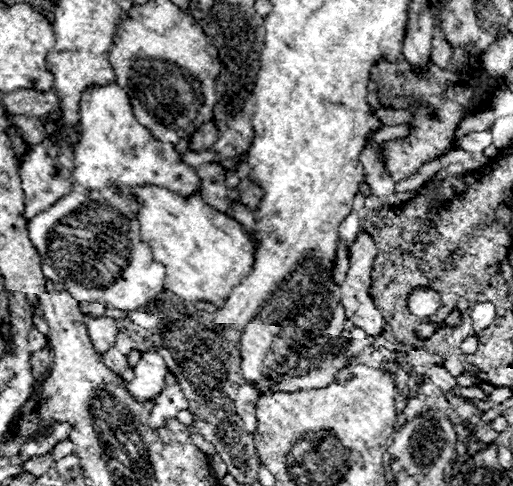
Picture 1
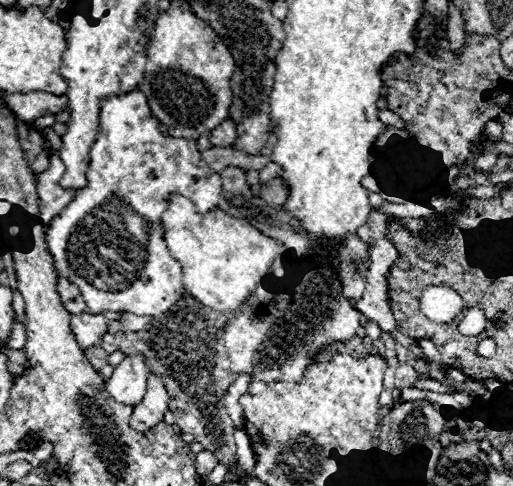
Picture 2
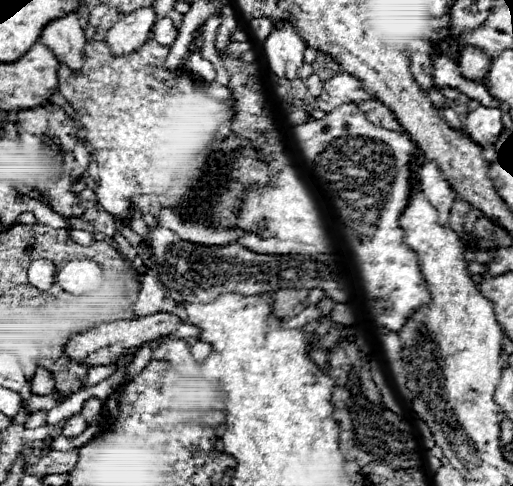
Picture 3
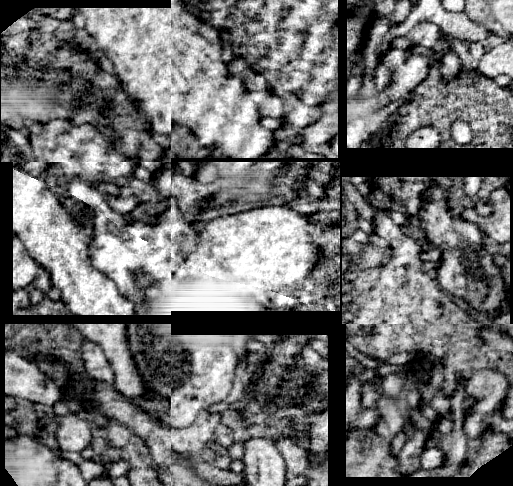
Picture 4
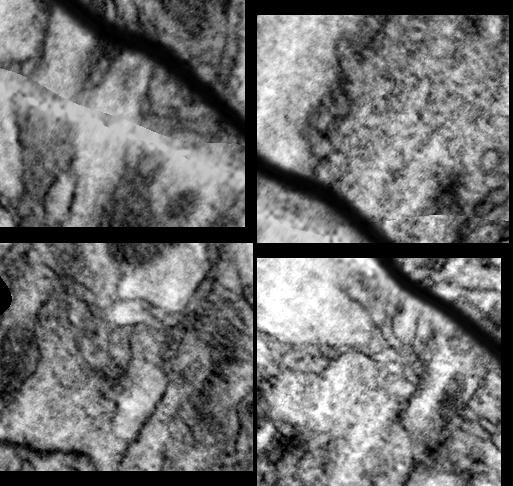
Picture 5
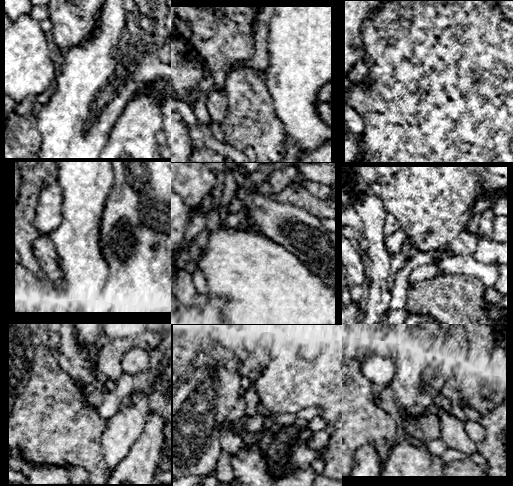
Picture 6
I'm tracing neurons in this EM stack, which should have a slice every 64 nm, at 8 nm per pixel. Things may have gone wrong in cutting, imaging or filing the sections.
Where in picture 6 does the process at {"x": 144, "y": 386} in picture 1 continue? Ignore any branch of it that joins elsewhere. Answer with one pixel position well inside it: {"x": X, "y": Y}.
{"x": 122, "y": 429}

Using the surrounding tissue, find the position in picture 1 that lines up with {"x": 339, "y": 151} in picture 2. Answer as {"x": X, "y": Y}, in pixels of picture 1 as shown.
{"x": 323, "y": 148}

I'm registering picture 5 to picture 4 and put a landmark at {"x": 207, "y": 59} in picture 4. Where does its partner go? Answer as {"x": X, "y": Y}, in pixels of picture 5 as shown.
{"x": 316, "y": 116}

